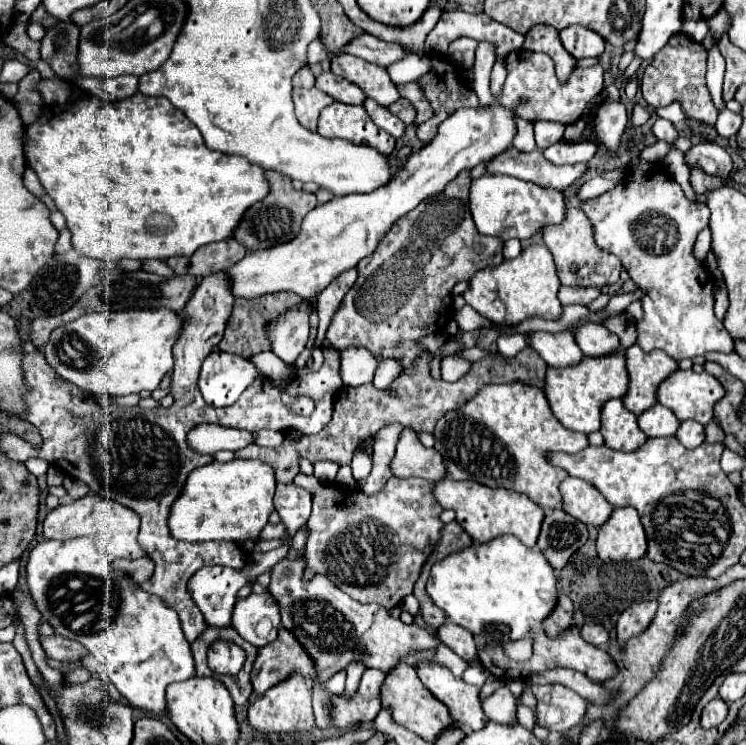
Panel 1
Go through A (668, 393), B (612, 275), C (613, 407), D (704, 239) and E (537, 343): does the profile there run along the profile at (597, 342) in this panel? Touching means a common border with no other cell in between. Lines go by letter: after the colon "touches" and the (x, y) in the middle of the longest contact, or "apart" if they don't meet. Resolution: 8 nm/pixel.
A: apart
B: apart
C: apart
D: apart
E: touches (578, 345)

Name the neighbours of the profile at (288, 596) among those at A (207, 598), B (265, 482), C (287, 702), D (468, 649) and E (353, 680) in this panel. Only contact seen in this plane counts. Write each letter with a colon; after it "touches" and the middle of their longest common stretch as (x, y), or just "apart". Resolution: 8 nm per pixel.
A: touches (277, 562)
B: apart
C: touches (312, 705)
D: touches (438, 637)
E: touches (358, 662)

